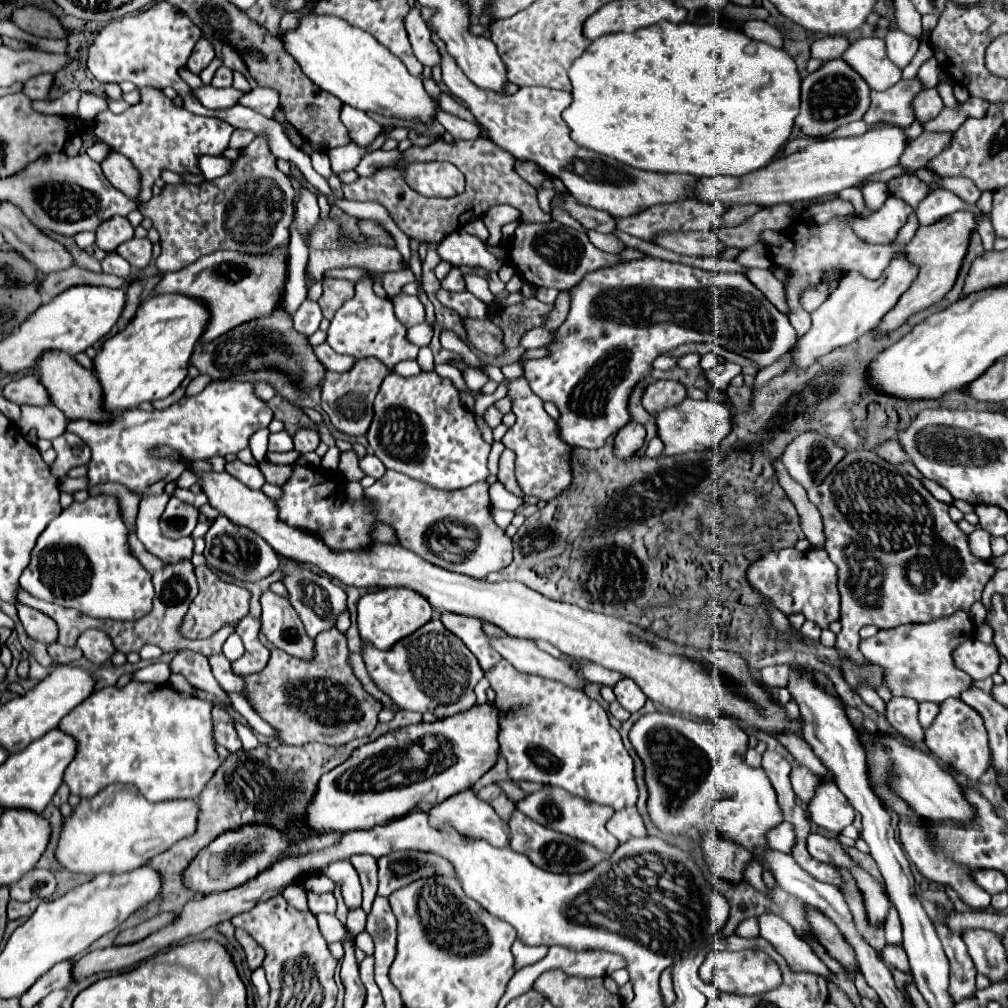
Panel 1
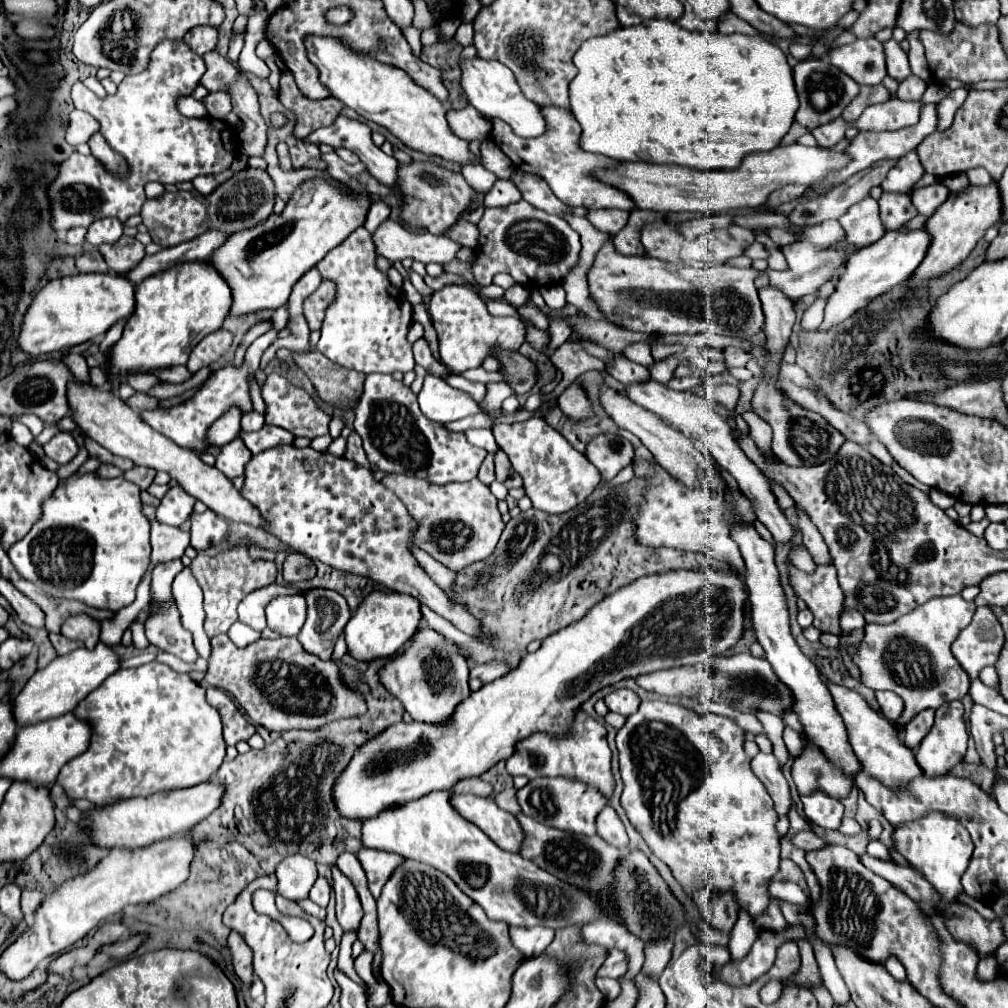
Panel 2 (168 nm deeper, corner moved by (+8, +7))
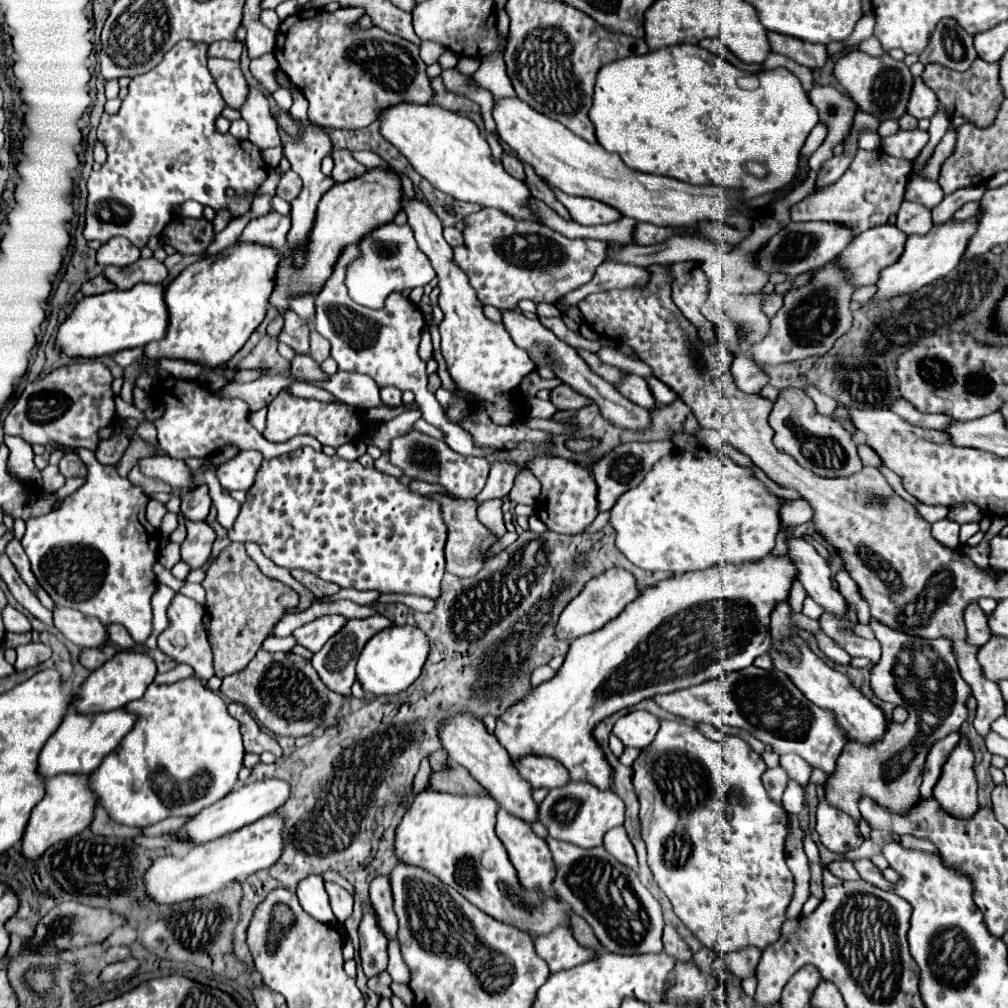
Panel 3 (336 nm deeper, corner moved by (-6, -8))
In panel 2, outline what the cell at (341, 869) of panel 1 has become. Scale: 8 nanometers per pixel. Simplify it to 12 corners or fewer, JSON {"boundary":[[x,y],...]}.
{"boundary":[[332,867],[336,917],[344,931],[358,929],[362,907],[350,879]]}

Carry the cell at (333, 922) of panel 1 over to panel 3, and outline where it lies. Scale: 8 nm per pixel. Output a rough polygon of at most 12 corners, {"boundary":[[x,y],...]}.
{"boundary":[[386,972],[368,980],[368,988],[382,998],[392,996]]}

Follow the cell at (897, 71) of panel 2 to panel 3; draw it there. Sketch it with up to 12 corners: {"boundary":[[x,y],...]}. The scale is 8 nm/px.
{"boundary":[[920,78],[908,104],[916,120],[932,118],[938,112],[936,94],[924,88]]}

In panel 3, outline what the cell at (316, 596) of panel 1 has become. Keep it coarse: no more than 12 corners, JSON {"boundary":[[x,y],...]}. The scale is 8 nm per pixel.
{"boundary":[[348,620],[312,658],[326,688],[352,698],[362,648],[392,622]]}

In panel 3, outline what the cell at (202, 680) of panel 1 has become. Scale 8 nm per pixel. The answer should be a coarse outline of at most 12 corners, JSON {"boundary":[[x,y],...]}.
{"boundary":[[178,594],[158,648],[214,676],[212,650],[202,628],[204,608]]}

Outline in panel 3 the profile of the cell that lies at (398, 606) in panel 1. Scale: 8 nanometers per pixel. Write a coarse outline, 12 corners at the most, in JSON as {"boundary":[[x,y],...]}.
{"boundary":[[392,626],[368,640],[356,678],[394,696],[420,676],[428,638]]}

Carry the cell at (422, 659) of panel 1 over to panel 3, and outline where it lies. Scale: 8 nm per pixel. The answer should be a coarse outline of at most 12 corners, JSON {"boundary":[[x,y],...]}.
{"boundary":[[446,720],[440,736],[500,808],[538,820],[532,786],[482,722]]}

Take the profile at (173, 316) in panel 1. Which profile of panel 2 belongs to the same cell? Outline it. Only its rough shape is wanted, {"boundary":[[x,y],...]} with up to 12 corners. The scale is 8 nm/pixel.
{"boundary":[[208,261],[136,285],[110,347],[126,381],[186,365],[222,327],[230,287]]}

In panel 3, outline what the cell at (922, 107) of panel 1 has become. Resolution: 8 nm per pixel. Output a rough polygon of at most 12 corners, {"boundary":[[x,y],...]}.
{"boundary":[[898,130],[882,150],[914,162],[928,142],[924,130]]}

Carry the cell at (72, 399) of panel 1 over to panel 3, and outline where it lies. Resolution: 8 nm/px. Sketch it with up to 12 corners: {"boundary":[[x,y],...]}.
{"boundary":[[168,456],[140,460],[146,476],[168,482],[174,490],[194,488],[192,472]]}

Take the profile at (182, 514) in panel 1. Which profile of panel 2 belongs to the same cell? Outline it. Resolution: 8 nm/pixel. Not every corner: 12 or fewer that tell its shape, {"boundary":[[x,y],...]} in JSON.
{"boundary":[[172,487],[160,501],[160,523],[180,527],[196,499]]}

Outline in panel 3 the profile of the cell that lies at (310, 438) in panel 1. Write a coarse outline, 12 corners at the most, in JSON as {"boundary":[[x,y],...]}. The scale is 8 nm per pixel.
{"boundary":[[280,392],[262,436],[286,442],[312,434],[334,448],[360,438],[344,402]]}

